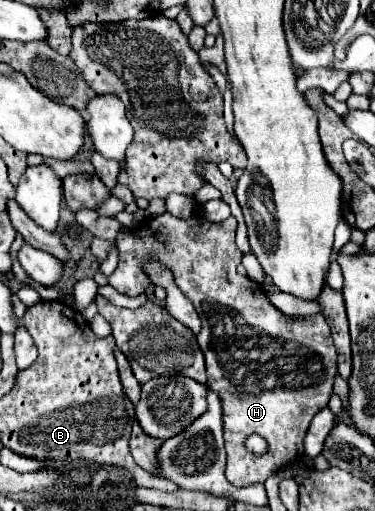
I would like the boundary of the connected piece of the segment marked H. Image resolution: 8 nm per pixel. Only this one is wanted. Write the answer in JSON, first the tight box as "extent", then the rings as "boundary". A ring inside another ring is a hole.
{"extent":[98,213,338,487],"boundary":[[[170,213],[144,219],[142,225],[132,231],[118,233],[116,245],[120,263],[108,277],[112,287],[102,285],[98,293],[118,307],[134,309],[146,303],[142,291],[152,285],[144,265],[156,261],[172,271],[174,283],[192,301],[202,319],[198,345],[206,357],[206,387],[218,391],[222,397],[224,441],[228,453],[226,477],[232,485],[246,487],[264,483],[276,467],[298,461],[298,457],[304,455],[304,435],[316,411],[328,405],[338,367],[330,327],[320,313],[298,319],[284,315],[270,303],[262,285],[236,273],[242,253],[234,243],[234,233],[234,217],[222,223],[210,223],[200,215],[178,219]],[[248,433],[272,435],[270,453],[266,457],[248,461],[248,451],[244,447]]]}

